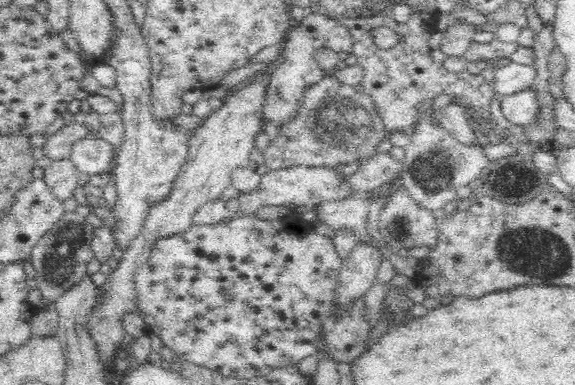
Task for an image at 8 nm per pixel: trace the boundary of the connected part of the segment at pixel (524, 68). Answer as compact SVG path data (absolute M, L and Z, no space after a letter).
M511 60L500 62L494 70L493 91L501 97L529 89L535 72L532 65Z

